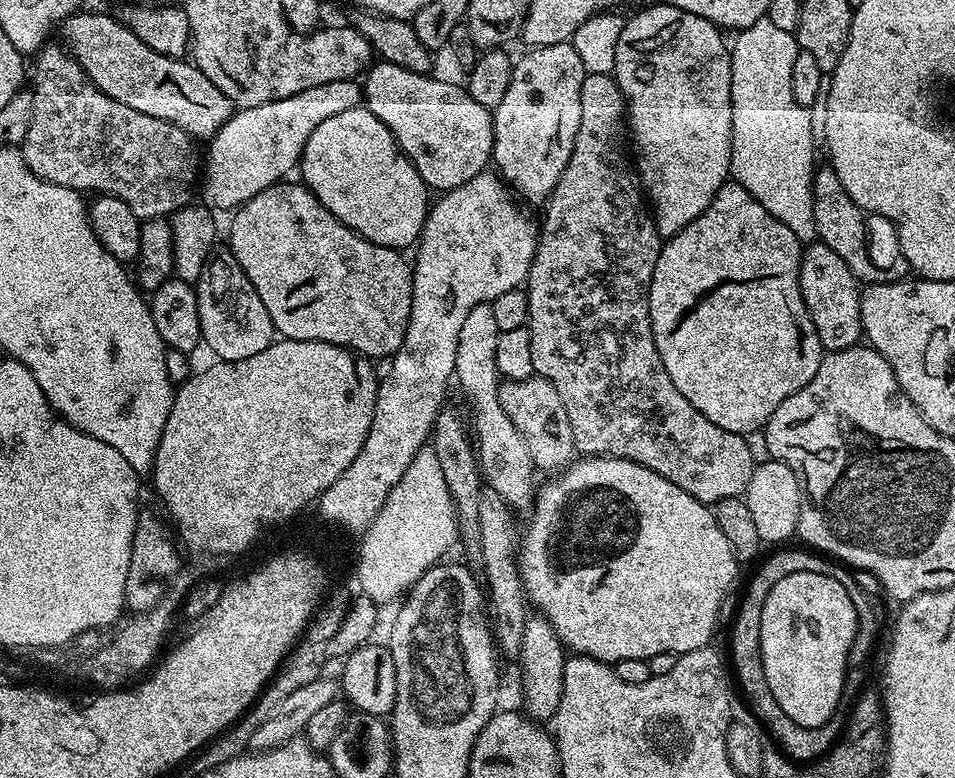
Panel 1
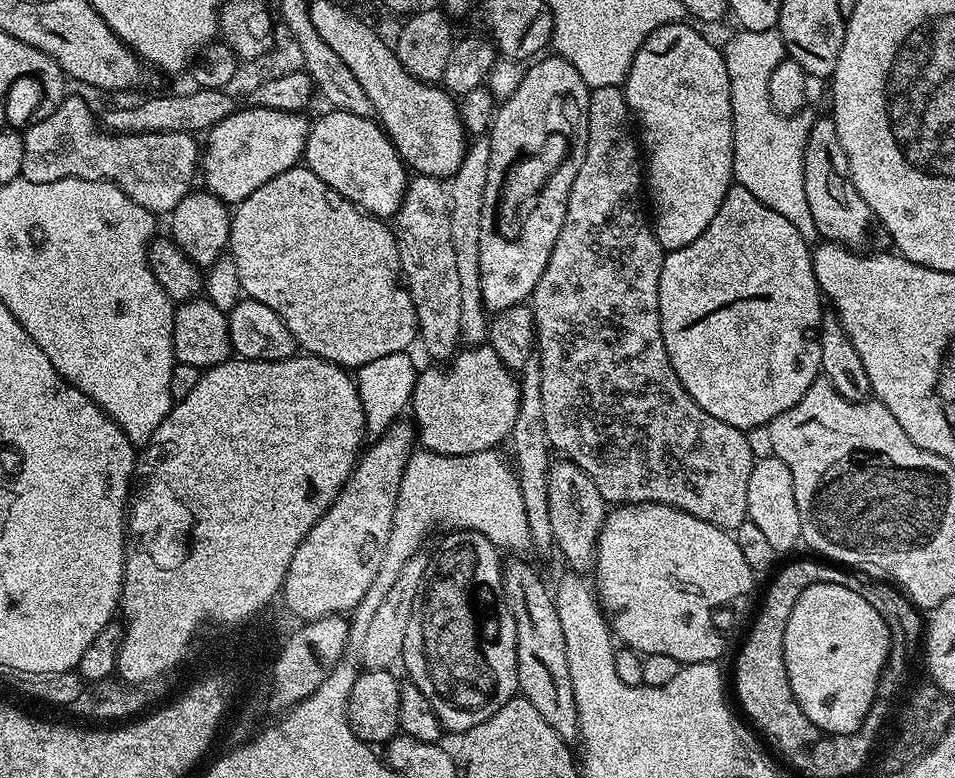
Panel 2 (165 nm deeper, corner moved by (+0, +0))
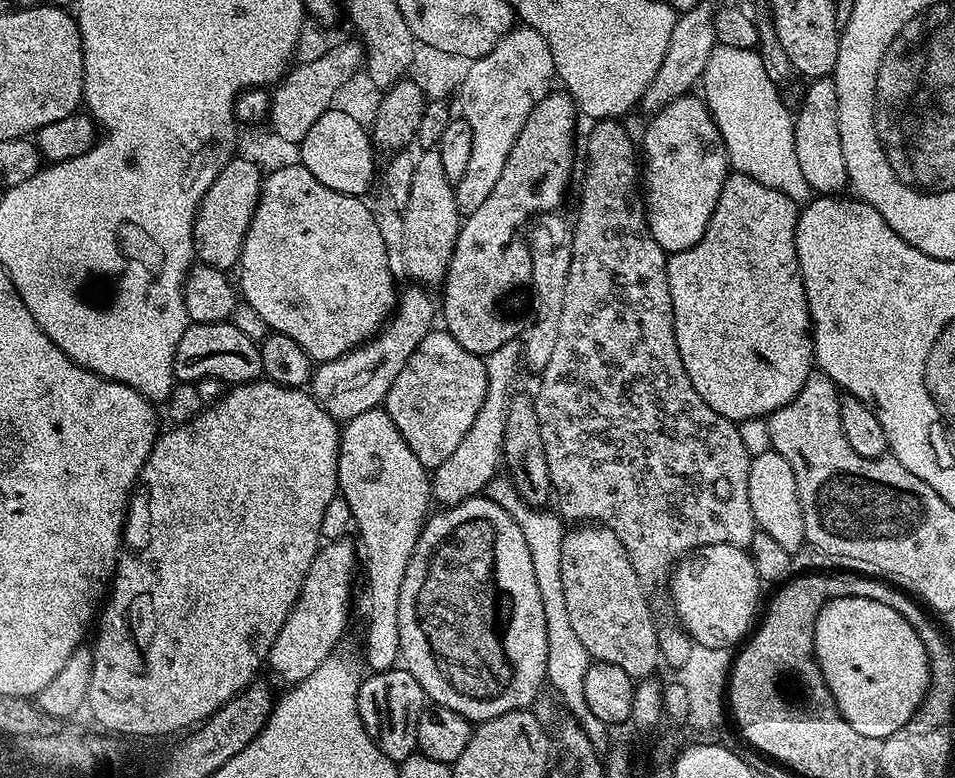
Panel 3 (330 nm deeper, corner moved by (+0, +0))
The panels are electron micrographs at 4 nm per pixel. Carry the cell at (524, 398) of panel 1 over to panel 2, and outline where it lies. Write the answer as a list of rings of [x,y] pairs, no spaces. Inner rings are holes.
[[[556,458],[548,466],[548,505],[550,506],[550,530],[554,530],[552,539],[555,551],[564,555],[569,569],[577,574],[593,567],[596,558],[596,539],[600,536],[600,527],[604,524],[606,501],[598,494],[598,486],[576,465],[573,460]]]

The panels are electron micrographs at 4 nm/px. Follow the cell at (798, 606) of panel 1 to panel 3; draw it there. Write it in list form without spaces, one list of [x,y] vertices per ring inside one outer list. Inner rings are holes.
[[[836,600],[820,616],[816,644],[820,644],[824,672],[836,688],[837,702],[860,733],[884,736],[913,723],[930,687],[928,655],[896,612],[868,604],[868,600]]]

